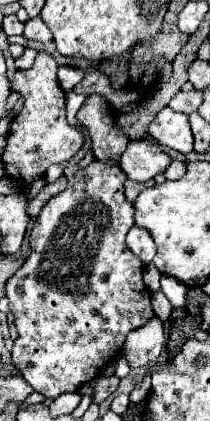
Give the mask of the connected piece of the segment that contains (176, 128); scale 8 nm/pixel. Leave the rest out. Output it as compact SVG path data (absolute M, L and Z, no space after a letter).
M164 107L150 123L150 135L156 143L180 153L190 153L194 145L188 117L184 113L172 111L170 107Z

